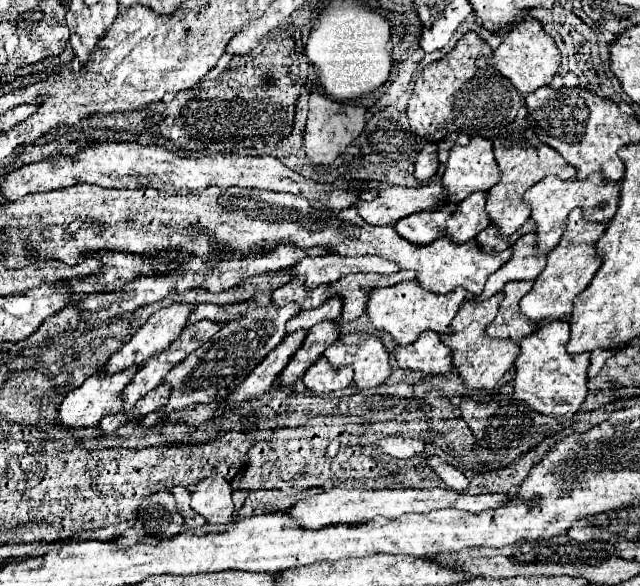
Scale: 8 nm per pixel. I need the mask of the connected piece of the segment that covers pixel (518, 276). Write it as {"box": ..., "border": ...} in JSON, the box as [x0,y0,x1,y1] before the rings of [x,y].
{"box":[476,234,546,300],"border":[[[524,234],[514,244],[512,258],[488,278],[484,292],[476,296],[476,300],[488,300],[496,292],[500,292],[506,282],[536,280],[544,270],[544,266],[546,266],[546,256],[536,254],[536,234]]]}

